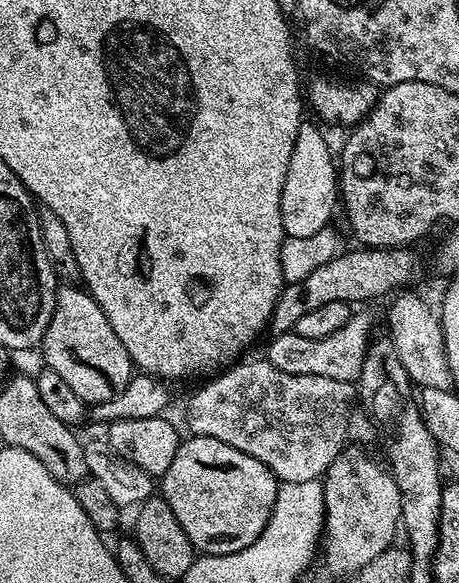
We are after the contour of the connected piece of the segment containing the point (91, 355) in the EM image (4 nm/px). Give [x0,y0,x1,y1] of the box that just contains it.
[43,283,134,406]

